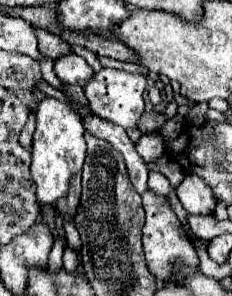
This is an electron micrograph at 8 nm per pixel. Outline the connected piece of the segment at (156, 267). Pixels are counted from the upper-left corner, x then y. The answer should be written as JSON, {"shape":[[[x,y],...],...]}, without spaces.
{"shape":[[[144,190],[144,194],[142,194],[142,206],[144,206],[144,212],[146,212],[146,224],[144,224],[142,242],[144,242],[144,254],[146,254],[148,270],[150,270],[158,280],[168,280],[168,278],[172,276],[170,272],[172,272],[176,260],[184,262],[186,266],[198,268],[200,260],[198,260],[198,256],[196,256],[194,244],[192,244],[192,240],[188,238],[188,234],[184,232],[184,228],[180,226],[174,210],[168,206],[168,198],[166,198],[166,196],[158,196],[158,194],[154,194],[152,190]]]}

